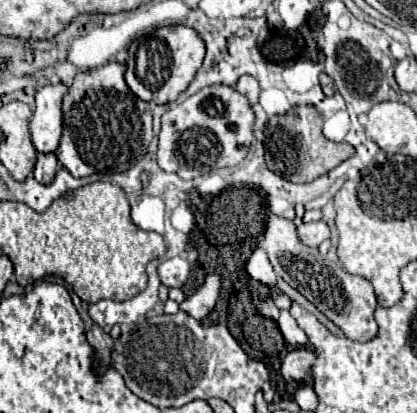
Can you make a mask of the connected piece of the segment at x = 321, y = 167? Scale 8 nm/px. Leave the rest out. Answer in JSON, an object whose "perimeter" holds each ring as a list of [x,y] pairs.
{"perimeter":[[[300,105],[284,115],[268,119],[264,135],[266,135],[264,149],[268,169],[292,183],[314,181],[316,177],[332,171],[336,165],[354,155],[352,145],[334,143],[322,135],[322,115],[312,105]]]}

